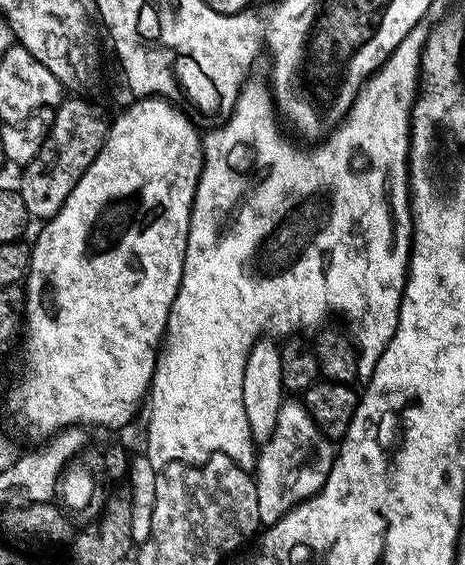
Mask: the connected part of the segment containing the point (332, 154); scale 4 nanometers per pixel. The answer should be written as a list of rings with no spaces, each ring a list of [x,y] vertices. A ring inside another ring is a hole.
[[[417,26],[409,36],[402,38],[402,42],[386,58],[384,64],[361,85],[360,92],[354,98],[344,119],[319,143],[309,147],[312,148],[309,152],[295,148],[286,137],[280,136],[279,130],[276,129],[278,112],[277,109],[276,112],[272,109],[272,96],[268,93],[267,86],[255,78],[245,80],[236,106],[232,109],[232,115],[219,126],[213,127],[216,129],[213,130],[212,137],[209,140],[207,137],[203,141],[200,181],[190,210],[182,282],[170,306],[168,328],[164,332],[156,358],[156,369],[152,375],[150,389],[152,409],[148,412],[148,449],[146,449],[150,466],[158,470],[168,464],[199,466],[215,452],[221,452],[238,466],[249,470],[255,469],[258,444],[252,439],[250,422],[246,418],[246,406],[242,406],[242,374],[246,370],[248,351],[254,346],[254,342],[265,334],[271,334],[276,338],[292,338],[303,333],[300,332],[303,328],[319,329],[331,312],[337,312],[338,315],[344,316],[345,322],[348,323],[346,328],[358,353],[356,380],[366,382],[374,374],[378,358],[382,358],[390,338],[394,338],[396,333],[400,303],[404,297],[404,284],[408,280],[408,254],[412,250],[412,205],[408,203],[408,126],[420,82],[420,52],[424,49],[425,39],[425,29],[420,26]]]

